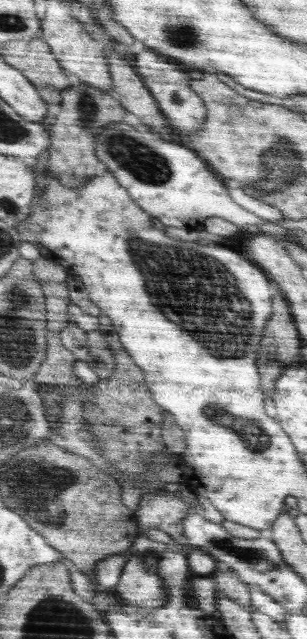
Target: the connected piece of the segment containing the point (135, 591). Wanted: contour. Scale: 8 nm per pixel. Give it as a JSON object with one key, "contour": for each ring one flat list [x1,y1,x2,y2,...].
{"contour":[[152,552,144,556,129,554,113,589,123,602,152,609,169,601,169,591,165,589,158,567,161,556]]}

